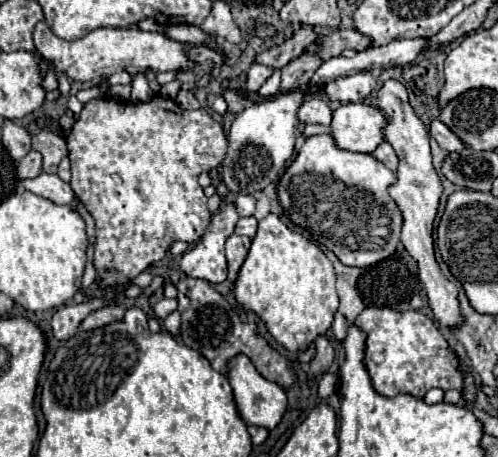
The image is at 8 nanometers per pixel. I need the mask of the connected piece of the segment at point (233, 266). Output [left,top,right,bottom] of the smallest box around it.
[226,234,250,282]

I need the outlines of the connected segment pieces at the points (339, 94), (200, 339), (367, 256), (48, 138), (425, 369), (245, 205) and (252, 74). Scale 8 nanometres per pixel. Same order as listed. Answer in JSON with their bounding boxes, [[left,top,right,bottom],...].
[[322,72,376,102],[178,278,296,388],[276,134,402,268],[32,130,68,174],[354,306,462,398],[234,194,256,216],[246,64,274,92]]

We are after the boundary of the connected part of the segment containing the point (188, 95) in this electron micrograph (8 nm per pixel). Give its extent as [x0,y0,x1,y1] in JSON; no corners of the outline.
[176,90,200,110]

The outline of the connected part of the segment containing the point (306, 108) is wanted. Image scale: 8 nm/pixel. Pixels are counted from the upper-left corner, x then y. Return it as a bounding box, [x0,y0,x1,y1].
[298,98,332,126]

